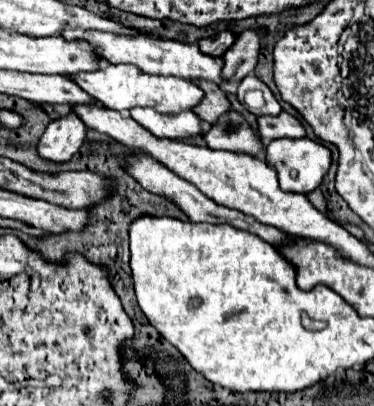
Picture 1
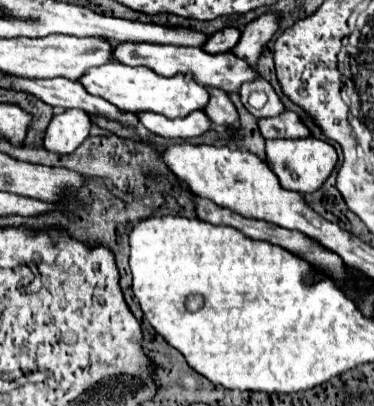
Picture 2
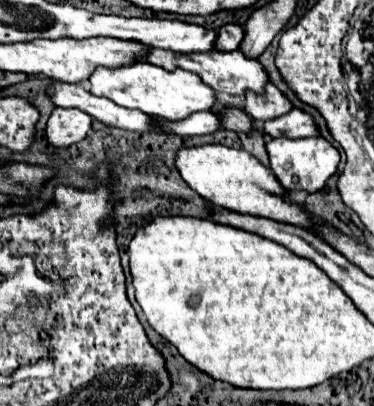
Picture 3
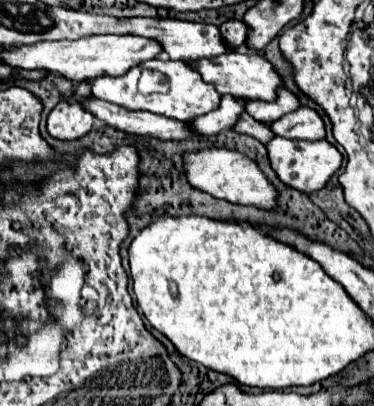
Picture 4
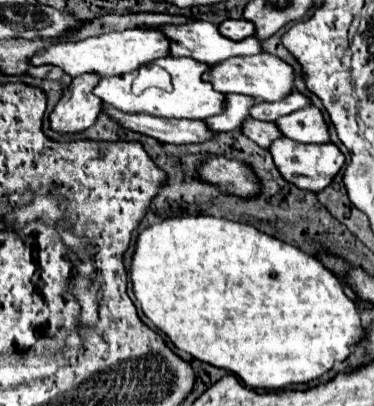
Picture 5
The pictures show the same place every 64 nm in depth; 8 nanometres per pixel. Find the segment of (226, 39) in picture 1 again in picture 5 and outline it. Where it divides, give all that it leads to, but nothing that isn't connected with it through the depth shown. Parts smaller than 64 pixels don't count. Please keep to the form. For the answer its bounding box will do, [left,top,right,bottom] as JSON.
[220,20,254,40]

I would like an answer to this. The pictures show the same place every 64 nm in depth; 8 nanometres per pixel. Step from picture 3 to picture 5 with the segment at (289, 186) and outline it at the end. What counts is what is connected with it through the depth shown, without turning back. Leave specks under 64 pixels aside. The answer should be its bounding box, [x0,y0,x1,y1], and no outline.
[268,138,344,192]

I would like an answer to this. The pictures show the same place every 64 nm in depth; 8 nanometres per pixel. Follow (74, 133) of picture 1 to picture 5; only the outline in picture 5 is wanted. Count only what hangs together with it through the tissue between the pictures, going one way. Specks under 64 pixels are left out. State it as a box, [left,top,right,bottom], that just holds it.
[50,74,102,134]

